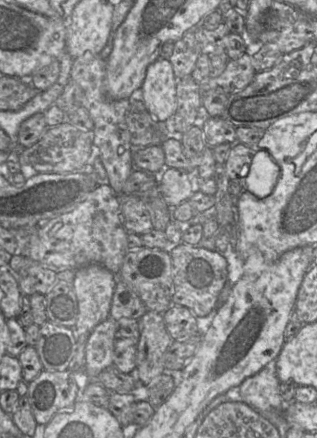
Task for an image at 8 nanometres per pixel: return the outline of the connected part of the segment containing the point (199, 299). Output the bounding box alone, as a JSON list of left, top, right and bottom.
[170,244,228,317]

